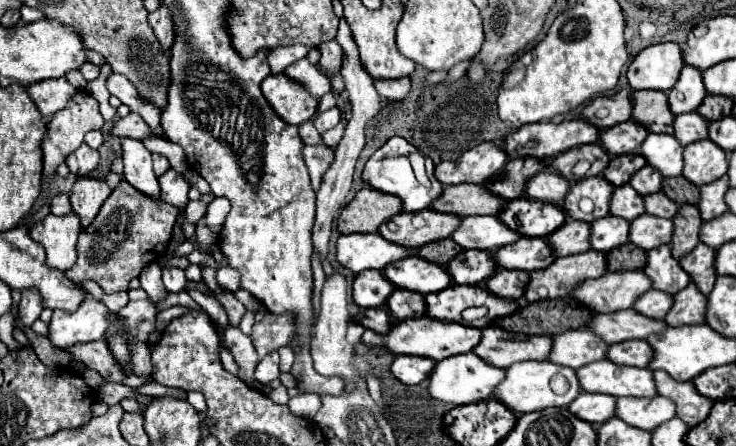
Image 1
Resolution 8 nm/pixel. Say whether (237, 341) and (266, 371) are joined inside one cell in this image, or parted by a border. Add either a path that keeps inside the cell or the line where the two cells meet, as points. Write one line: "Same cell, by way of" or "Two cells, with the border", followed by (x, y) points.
Two cells, with the border (260, 359), (258, 366), (255, 368), (254, 371), (254, 377), (255, 380), (257, 380), (257, 382), (261, 384)

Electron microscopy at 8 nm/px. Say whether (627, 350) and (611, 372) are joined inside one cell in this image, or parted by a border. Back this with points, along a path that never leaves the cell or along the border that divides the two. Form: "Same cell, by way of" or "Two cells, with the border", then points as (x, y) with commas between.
Two cells, with the border (607, 358), (610, 358), (610, 361), (613, 361), (614, 363), (618, 363), (618, 365), (629, 365), (634, 367), (649, 368)

